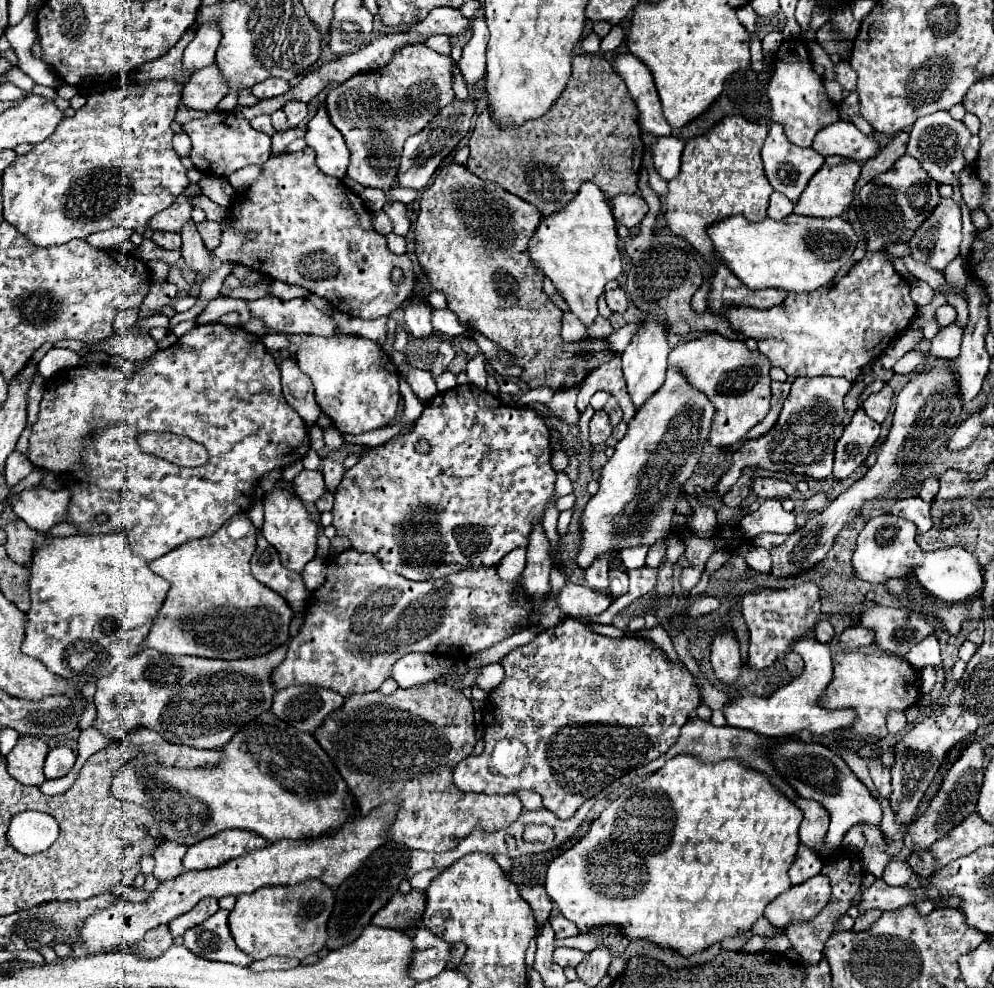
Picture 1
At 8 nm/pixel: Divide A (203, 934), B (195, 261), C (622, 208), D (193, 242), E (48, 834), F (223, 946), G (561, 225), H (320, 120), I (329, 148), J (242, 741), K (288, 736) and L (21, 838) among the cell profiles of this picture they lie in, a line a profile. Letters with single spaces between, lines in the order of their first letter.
A F
B D
C
E L
G
H I
J K

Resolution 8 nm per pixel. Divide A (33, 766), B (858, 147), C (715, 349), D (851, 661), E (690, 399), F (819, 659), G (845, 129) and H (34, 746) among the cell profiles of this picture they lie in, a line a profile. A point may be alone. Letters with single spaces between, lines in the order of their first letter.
A H
B G
C
D
E
F

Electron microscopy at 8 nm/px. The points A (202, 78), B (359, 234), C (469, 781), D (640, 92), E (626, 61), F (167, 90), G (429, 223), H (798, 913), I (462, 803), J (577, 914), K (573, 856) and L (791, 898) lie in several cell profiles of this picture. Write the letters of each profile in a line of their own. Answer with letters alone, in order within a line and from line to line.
A
B
C
D E
F
G
H L
I
J K

